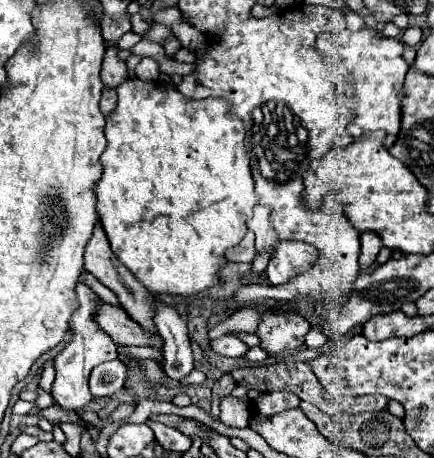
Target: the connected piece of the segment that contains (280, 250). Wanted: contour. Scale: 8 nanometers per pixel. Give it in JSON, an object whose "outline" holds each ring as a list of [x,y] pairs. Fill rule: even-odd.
{"outline":[[[282,241],[276,247],[274,257],[266,267],[268,281],[272,285],[282,285],[310,269],[318,261],[318,251],[302,241]]]}

